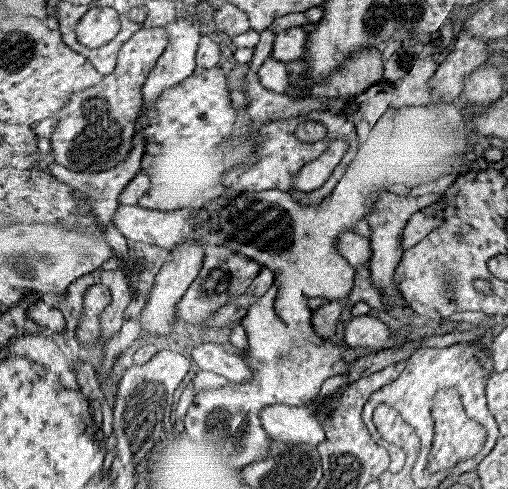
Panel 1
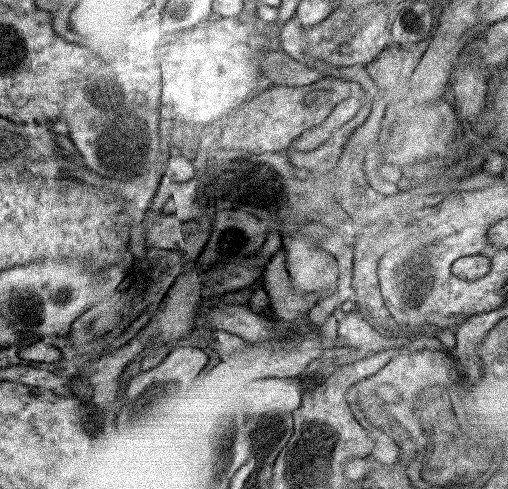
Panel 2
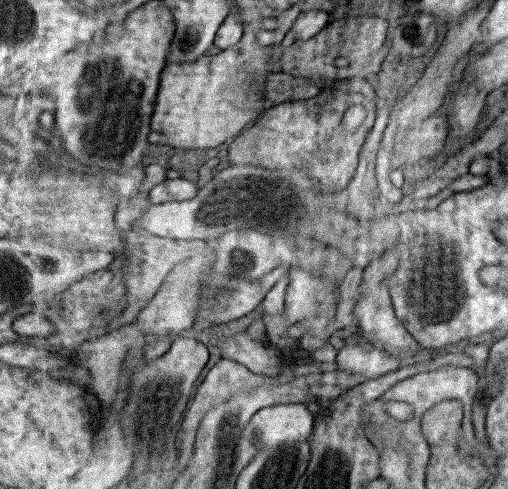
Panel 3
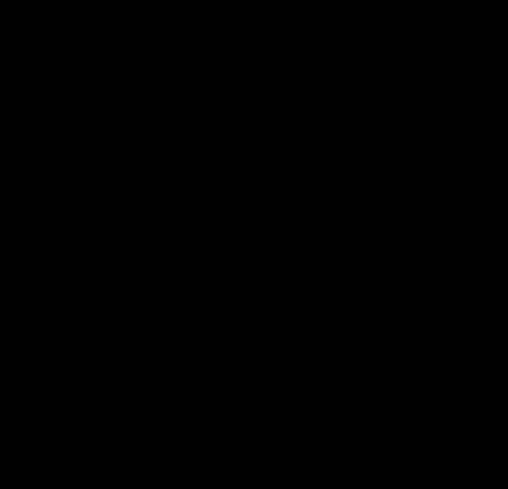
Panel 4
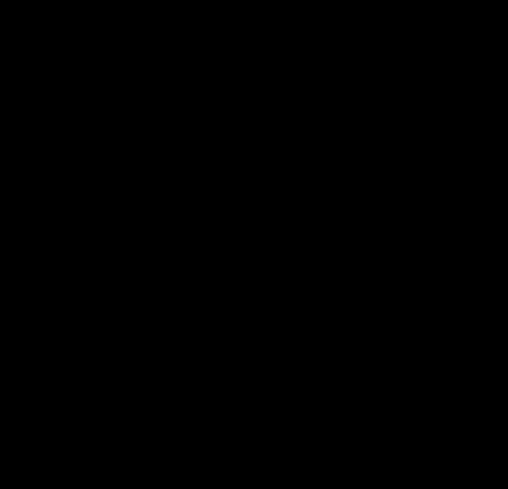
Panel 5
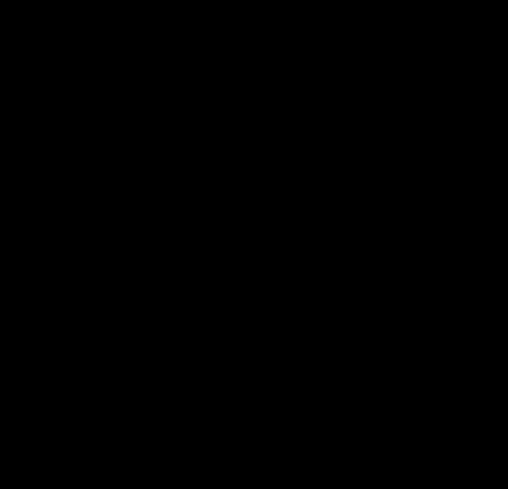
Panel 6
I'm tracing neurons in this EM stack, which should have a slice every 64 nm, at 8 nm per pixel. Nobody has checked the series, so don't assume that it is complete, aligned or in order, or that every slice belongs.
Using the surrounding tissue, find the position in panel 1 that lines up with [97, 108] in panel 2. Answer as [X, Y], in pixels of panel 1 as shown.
[83, 113]

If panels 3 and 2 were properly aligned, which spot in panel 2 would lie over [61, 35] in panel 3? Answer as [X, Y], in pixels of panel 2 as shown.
[56, 68]

